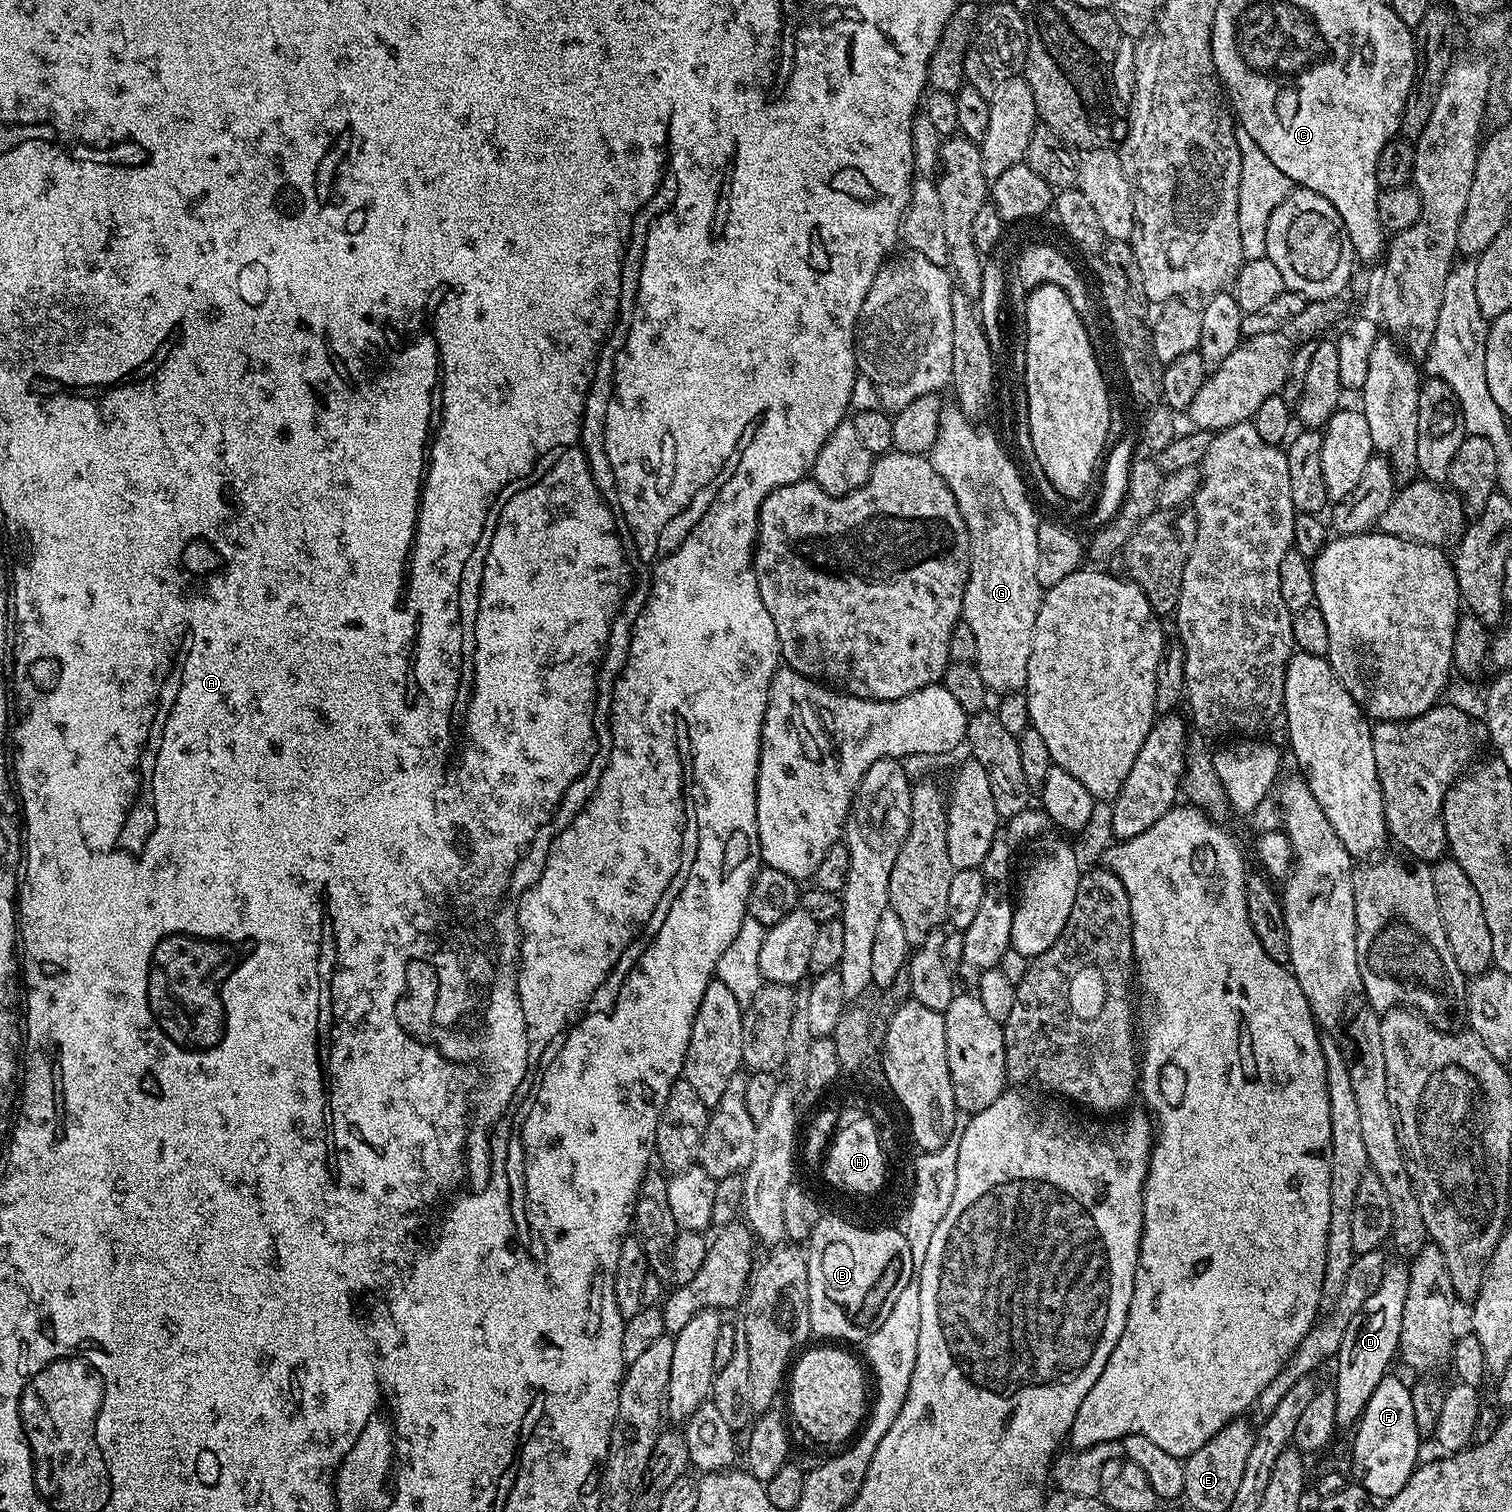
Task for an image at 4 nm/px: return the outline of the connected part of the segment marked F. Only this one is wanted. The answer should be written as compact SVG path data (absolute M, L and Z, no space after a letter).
M1389 1374L1378 1382L1378 1390L1370 1394L1366 1410L1360 1416L1360 1423L1355 1425L1356 1437L1352 1440L1352 1472L1350 1476L1360 1484L1369 1496L1383 1502L1394 1498L1410 1478L1420 1456L1422 1437L1414 1422L1411 1390L1395 1374Z

